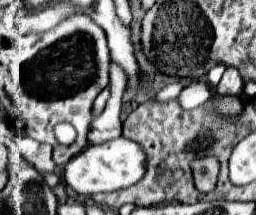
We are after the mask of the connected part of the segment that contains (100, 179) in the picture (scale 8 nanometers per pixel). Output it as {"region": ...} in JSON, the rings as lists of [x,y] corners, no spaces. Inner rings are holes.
{"region":[[[127,138],[107,140],[103,144],[91,144],[73,156],[63,168],[63,180],[79,194],[95,194],[95,192],[115,192],[127,188],[145,174],[145,154],[139,150],[137,142]]]}

